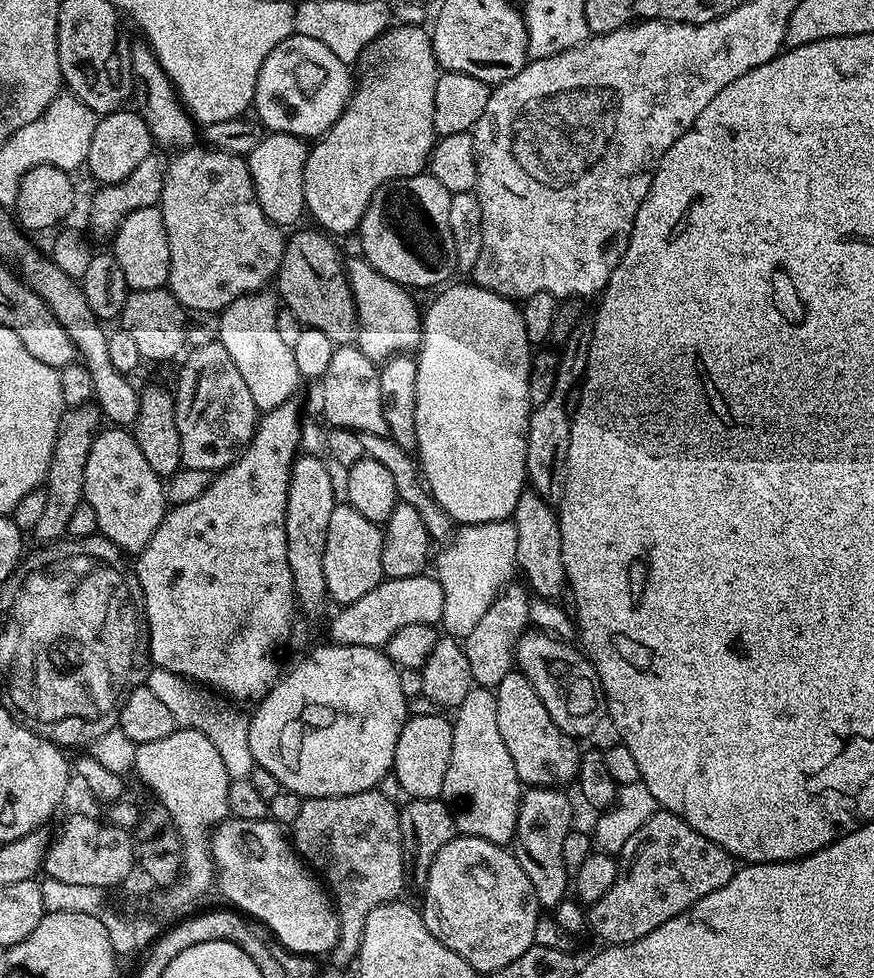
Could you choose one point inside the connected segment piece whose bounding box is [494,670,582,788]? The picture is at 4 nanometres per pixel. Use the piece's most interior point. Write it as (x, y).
(545, 757)

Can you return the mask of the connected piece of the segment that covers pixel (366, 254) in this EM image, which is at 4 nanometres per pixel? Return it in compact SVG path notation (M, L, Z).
M431 174L404 176L401 180L391 180L382 185L370 198L358 229L363 259L374 270L378 270L378 274L409 290L432 288L435 284L447 285L456 272L454 234L450 234L451 197L452 193L446 190L446 186L442 186L442 182Z

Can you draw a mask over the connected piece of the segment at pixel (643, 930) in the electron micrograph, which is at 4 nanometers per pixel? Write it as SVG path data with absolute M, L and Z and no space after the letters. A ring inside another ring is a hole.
M657 810L650 822L646 822L646 826L642 826L642 830L638 830L638 834L634 834L626 846L622 846L618 854L614 886L610 886L610 890L606 890L606 894L602 894L602 898L598 898L598 902L587 909L589 929L593 933L596 931L608 946L634 942L650 934L650 930L658 930L662 922L670 922L670 918L687 912L694 902L706 898L706 894L726 886L737 867L737 861L731 854L722 850L722 846L710 842L710 838L702 838L694 826L682 822L682 818L672 812Z

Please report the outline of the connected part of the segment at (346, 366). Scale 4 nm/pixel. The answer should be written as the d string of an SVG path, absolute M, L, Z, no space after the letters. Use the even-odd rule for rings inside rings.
M355 343L333 347L330 366L326 366L326 374L318 381L320 404L324 407L323 419L333 428L348 428L351 432L365 432L379 436L388 435L386 418L382 415L382 390L378 386L379 377L380 369L377 361L366 358L366 354L362 354L362 350L356 347Z

